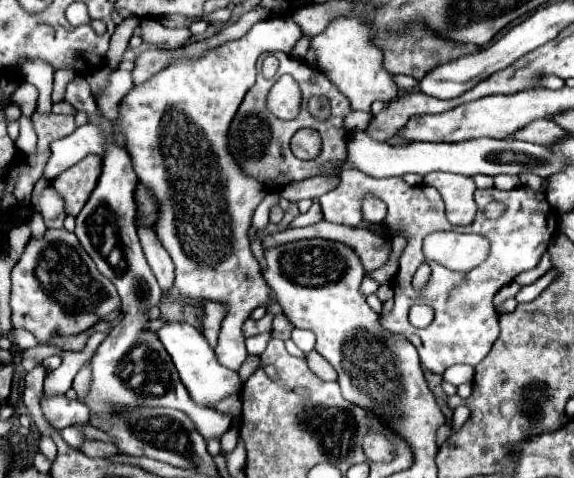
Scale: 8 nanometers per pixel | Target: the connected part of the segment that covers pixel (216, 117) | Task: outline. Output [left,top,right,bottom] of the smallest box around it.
[119,16,301,372]

